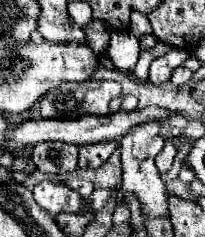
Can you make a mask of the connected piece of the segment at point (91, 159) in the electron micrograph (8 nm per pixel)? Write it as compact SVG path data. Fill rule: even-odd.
M100 142L100 144L92 144L92 146L80 146L78 148L78 166L80 168L98 168L118 148L120 148L118 142Z

